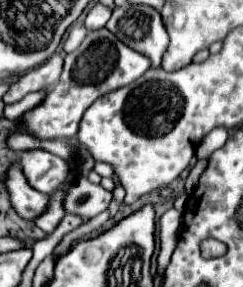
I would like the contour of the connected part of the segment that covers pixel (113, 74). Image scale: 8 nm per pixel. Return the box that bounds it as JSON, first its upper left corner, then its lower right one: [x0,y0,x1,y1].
[16,29,150,139]

